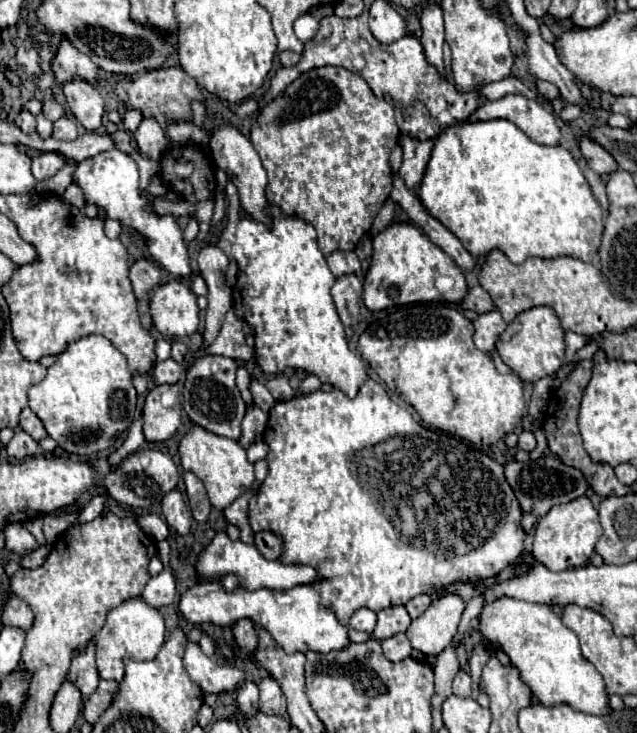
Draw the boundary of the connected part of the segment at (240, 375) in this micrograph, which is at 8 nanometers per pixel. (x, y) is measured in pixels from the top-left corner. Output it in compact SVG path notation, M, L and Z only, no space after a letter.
M235 359L237 361L237 387L245 399L245 403L251 403L251 393L249 393L249 373L245 369L245 363L241 359Z

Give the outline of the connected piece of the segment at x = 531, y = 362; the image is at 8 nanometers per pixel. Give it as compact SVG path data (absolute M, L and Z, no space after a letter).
M533 307L515 317L507 325L507 329L499 335L499 341L495 345L497 353L501 355L503 363L511 367L513 373L517 373L523 381L535 383L547 375L553 375L563 365L565 355L565 331L561 329L561 323L551 307Z

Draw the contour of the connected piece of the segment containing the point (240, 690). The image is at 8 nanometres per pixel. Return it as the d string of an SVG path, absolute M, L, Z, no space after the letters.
M243 681L237 687L237 705L245 715L255 715L259 707L259 689L253 681Z

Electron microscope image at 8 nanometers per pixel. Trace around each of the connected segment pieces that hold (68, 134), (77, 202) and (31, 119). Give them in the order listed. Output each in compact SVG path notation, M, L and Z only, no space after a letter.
M61 117L53 123L53 137L61 141L73 141L77 137L77 125L69 117Z
M71 183L71 185L67 187L67 191L63 193L63 199L65 199L67 203L75 205L75 207L83 207L83 205L85 205L83 191L81 191L81 189L79 189L79 185L75 185L75 183Z
M23 109L23 111L15 117L15 125L17 125L21 131L25 131L25 133L33 133L33 131L35 131L35 115Z

